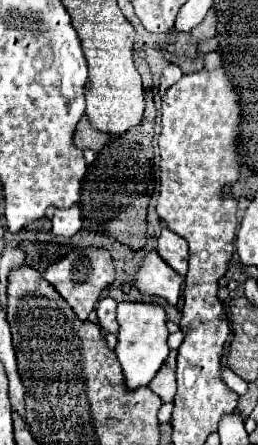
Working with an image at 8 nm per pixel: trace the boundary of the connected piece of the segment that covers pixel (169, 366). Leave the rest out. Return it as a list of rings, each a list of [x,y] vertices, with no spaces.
[[[171,351],[159,373],[149,383],[149,389],[157,393],[163,403],[173,403],[175,397],[175,367],[177,367],[177,351]]]

